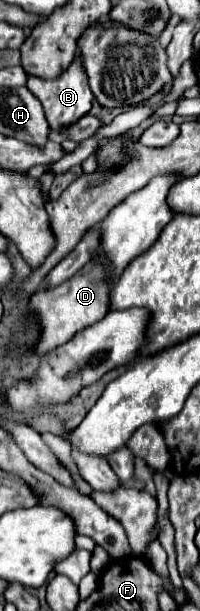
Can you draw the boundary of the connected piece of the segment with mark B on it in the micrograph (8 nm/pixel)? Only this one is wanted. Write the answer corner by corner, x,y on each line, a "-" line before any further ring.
79,57
71,63
71,67
57,79
45,81
39,77
29,77
27,81
27,89
41,101
43,109
45,109
45,117
51,125
51,129
63,129
69,127
73,123
77,123
83,115
87,115
91,111
91,103
93,103
93,93
87,85
87,75
83,75
83,65
79,63

